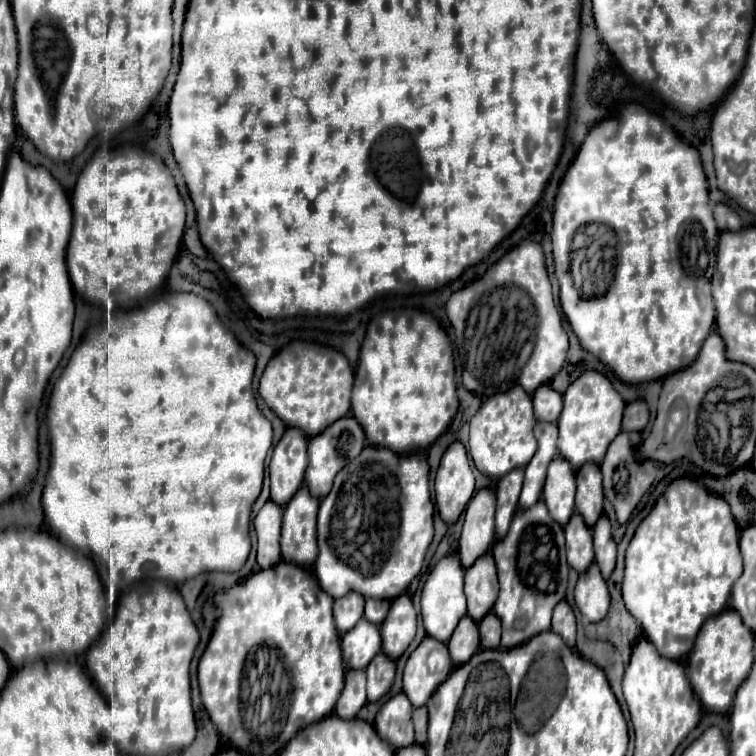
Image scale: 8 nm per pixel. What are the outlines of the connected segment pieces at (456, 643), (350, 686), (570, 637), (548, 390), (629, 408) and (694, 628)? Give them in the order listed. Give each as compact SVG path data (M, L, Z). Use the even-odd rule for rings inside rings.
M470 617L460 619L460 623L448 643L448 649L450 649L450 657L452 657L454 667L464 665L466 661L470 661L470 657L474 653L478 653L478 649L480 649L478 625Z
M348 671L344 691L336 703L334 713L342 719L354 719L366 705L366 675L364 671Z
M560 601L552 615L552 631L556 631L568 647L576 645L576 617L566 601Z
M540 387L534 395L534 417L536 421L556 421L562 411L562 395L552 387Z
M634 401L626 405L624 409L624 421L622 421L622 431L642 431L648 425L650 411L644 401Z
M676 479L640 523L628 545L622 593L626 609L640 623L646 639L660 655L666 659L682 659L692 651L702 623L726 609L732 585L740 575L742 557L738 549L738 525L728 511L728 503L718 495L708 495L708 491L692 479Z

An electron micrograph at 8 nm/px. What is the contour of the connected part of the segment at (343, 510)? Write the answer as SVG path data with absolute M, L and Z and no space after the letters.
M364 447L364 451L336 475L330 495L320 503L318 559L314 565L320 587L334 599L340 599L340 595L348 591L360 591L360 595L376 599L400 597L422 571L432 541L432 513L428 463L422 455L392 455L392 451L380 451L380 447Z

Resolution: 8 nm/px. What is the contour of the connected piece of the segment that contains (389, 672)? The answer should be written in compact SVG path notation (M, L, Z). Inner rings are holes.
M380 653L380 655L376 655L376 659L372 659L366 673L368 673L368 701L374 703L390 691L390 687L394 683L396 663L392 659L388 659L384 653Z

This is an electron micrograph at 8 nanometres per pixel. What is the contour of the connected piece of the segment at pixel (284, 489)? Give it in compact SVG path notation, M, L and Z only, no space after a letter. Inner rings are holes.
M290 427L274 449L270 461L270 499L280 507L302 487L304 467L308 465L306 445L308 441L304 435Z

